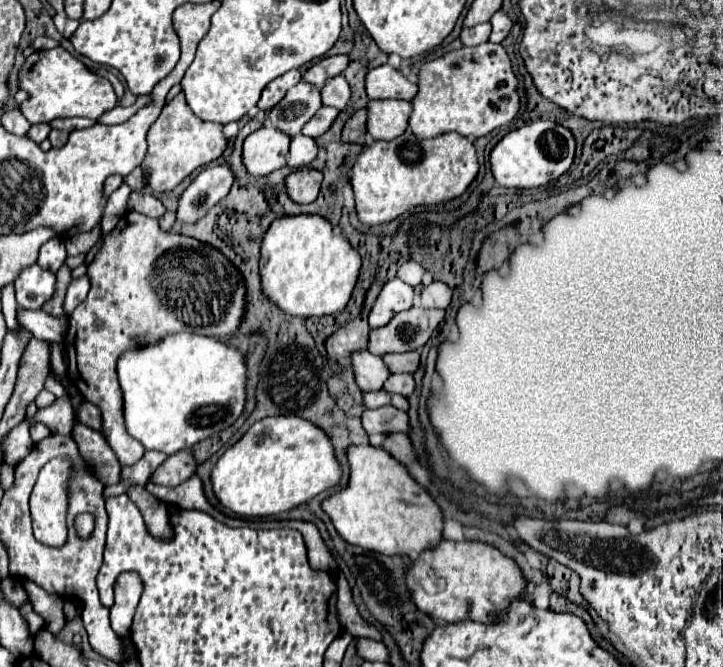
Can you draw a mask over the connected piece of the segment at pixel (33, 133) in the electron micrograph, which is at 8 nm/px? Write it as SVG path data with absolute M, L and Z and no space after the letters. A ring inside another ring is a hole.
M31 125L31 129L27 131L27 137L31 137L31 141L41 143L43 139L47 139L51 127L49 125Z

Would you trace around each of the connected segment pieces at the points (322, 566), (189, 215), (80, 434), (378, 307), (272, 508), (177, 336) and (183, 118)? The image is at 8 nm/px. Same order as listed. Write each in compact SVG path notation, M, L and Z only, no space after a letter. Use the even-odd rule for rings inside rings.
M254 521L252 528L255 529L273 529L273 527L289 527L295 529L303 535L307 553L309 553L309 565L315 571L325 571L325 573L335 573L337 565L335 559L331 557L327 545L323 543L317 527L307 521Z
M215 165L201 171L179 197L177 221L193 225L203 219L211 207L225 199L231 189L231 183L233 173L227 165Z
M77 423L73 427L71 435L73 435L83 459L93 463L97 479L103 485L117 485L121 481L121 465L119 465L115 453L111 451L111 447L105 443L103 435L99 435L99 431L95 431L83 423Z
M401 279L387 281L369 313L369 327L383 327L397 311L413 307L413 295L413 287L407 287Z
M267 417L231 445L211 469L215 497L241 517L267 517L307 503L317 493L333 487L341 477L333 445L327 435L301 417Z
M173 333L161 341L125 351L117 361L117 377L123 391L123 413L127 433L133 435L147 451L157 449L173 455L189 449L195 443L229 427L243 411L245 405L245 363L243 355L213 337L195 333Z
M175 95L175 99L163 107L159 119L147 133L147 155L141 163L141 171L147 175L147 187L155 193L175 189L197 167L203 167L221 157L225 145L227 139L221 133L221 125L199 119L187 105L185 95Z

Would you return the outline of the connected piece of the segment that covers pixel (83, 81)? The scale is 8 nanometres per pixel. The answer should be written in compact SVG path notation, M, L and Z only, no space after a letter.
M63 47L49 51L35 51L25 59L19 71L19 89L29 93L29 99L19 105L21 113L31 124L49 123L56 118L84 117L96 120L117 105L111 83L91 73L79 59Z

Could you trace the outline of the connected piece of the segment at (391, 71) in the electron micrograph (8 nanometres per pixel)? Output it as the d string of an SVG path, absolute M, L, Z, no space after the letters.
M379 65L367 73L365 89L369 99L413 99L417 85L407 81L395 67Z

